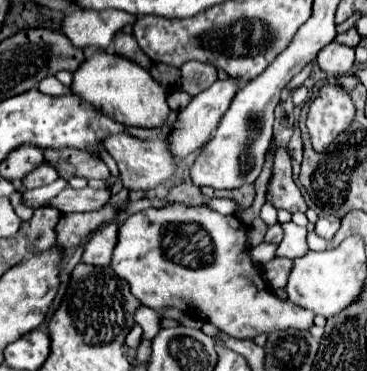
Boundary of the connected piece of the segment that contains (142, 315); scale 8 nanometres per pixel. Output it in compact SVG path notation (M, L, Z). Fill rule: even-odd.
M141 307L135 315L137 315L135 321L143 327L143 337L153 339L153 335L159 333L159 327L161 327L161 313L149 307Z

